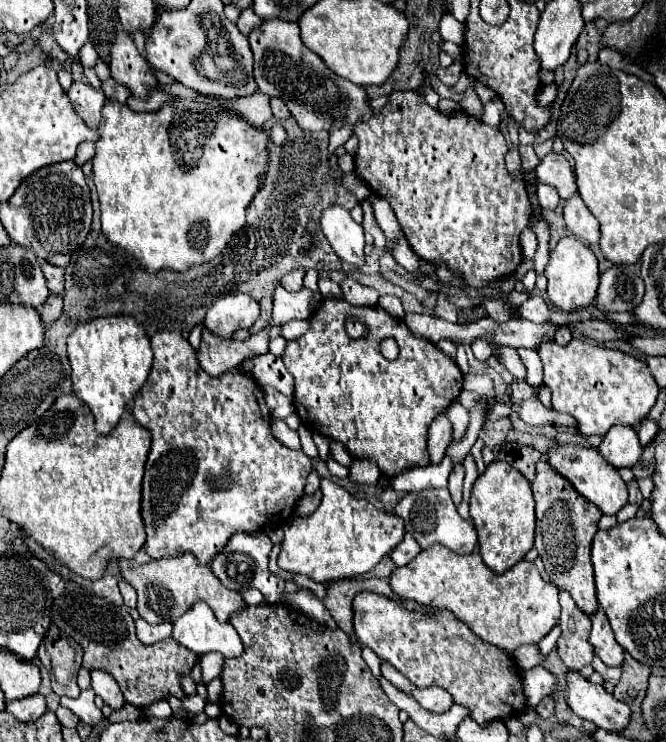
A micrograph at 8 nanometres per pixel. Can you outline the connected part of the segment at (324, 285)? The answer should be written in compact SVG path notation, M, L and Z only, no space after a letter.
M320 278L320 292L322 292L322 296L342 298L342 290L338 288L338 284L334 280L328 280L328 278Z

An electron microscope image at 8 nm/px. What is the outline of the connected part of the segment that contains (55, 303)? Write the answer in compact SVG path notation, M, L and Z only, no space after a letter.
M50 294L48 300L42 304L40 308L40 316L42 316L42 324L50 326L52 322L56 322L56 318L60 318L62 314L62 296L58 294Z

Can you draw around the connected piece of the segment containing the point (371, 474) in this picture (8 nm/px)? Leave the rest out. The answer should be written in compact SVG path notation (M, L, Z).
M356 460L350 464L350 480L362 484L376 484L380 478L380 470L372 460Z

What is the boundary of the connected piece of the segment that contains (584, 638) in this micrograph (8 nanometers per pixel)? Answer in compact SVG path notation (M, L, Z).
M562 588L558 590L560 590L560 608L562 608L560 614L562 634L556 642L556 652L570 670L580 670L582 666L590 664L594 656L594 648L588 642L590 618L576 606L576 602L566 590Z

